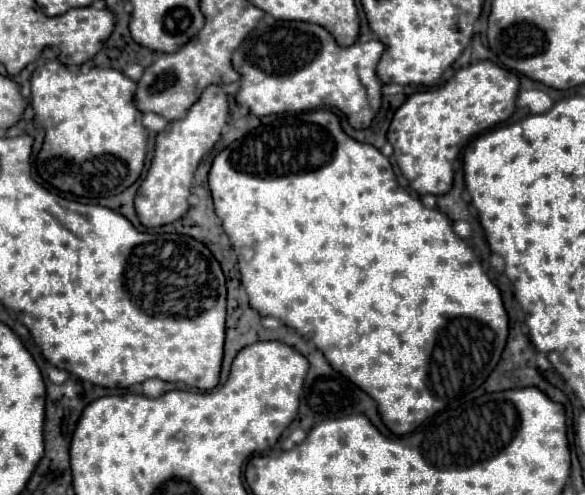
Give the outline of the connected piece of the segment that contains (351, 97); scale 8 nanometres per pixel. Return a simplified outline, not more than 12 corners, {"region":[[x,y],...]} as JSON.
{"region":[[263,17],[231,59],[257,117],[381,107],[377,39]]}

